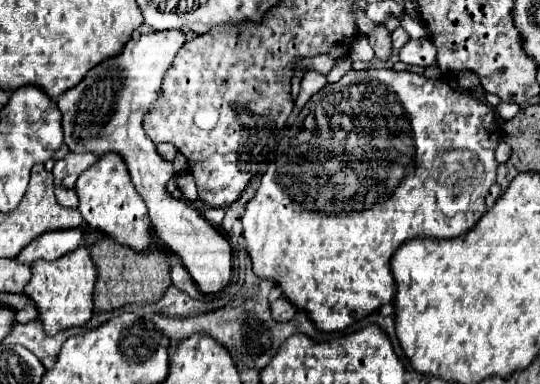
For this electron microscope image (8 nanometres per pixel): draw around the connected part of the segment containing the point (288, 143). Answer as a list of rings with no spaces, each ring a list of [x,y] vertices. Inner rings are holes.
[[[383,68],[383,70],[359,70],[359,72],[349,70],[349,72],[347,72],[339,82],[335,82],[335,84],[327,84],[321,92],[317,92],[317,94],[315,94],[307,104],[305,104],[305,108],[299,112],[299,116],[297,116],[295,124],[293,124],[291,128],[287,128],[287,130],[285,130],[285,136],[279,140],[279,146],[277,146],[277,152],[275,152],[275,160],[269,164],[267,172],[261,176],[261,184],[259,184],[259,188],[257,188],[257,192],[255,192],[255,196],[247,202],[247,208],[245,208],[245,214],[243,214],[243,218],[241,218],[241,224],[243,224],[245,248],[247,248],[247,254],[251,256],[255,276],[259,276],[259,278],[267,278],[267,280],[271,280],[275,286],[279,286],[279,288],[283,290],[283,296],[285,296],[285,298],[287,298],[287,300],[289,300],[297,310],[305,310],[305,312],[307,312],[307,316],[309,316],[309,320],[313,320],[313,324],[317,324],[317,328],[319,328],[321,332],[337,332],[337,330],[343,330],[343,328],[351,326],[353,322],[359,322],[361,318],[369,316],[371,312],[375,312],[377,308],[381,308],[383,304],[389,304],[389,302],[393,300],[393,296],[395,296],[395,280],[393,280],[391,270],[389,270],[389,260],[391,260],[393,252],[395,252],[403,242],[413,240],[413,238],[457,238],[457,236],[461,236],[461,234],[469,232],[469,228],[473,228],[473,226],[477,224],[477,220],[485,214],[485,194],[487,194],[487,190],[491,188],[491,184],[493,184],[493,182],[495,182],[495,178],[497,178],[497,166],[499,166],[499,164],[497,164],[497,160],[495,160],[495,148],[497,148],[497,144],[499,144],[499,138],[501,138],[501,132],[499,132],[499,126],[495,124],[495,114],[493,114],[491,106],[477,102],[477,100],[475,100],[467,90],[457,88],[457,84],[455,84],[455,80],[453,80],[453,78],[427,80],[425,76],[419,76],[419,74],[415,74],[415,72],[395,72],[395,70],[389,70],[389,68]],[[447,150],[467,150],[467,154],[469,154],[469,152],[471,152],[471,154],[475,154],[475,162],[467,162],[467,204],[439,204],[439,202],[437,202],[437,196],[435,196],[433,192],[429,192],[429,190],[431,190],[431,180],[427,180],[427,178],[429,178],[429,176],[431,176],[431,172],[433,172],[435,160],[437,160],[441,154],[445,154]]]

